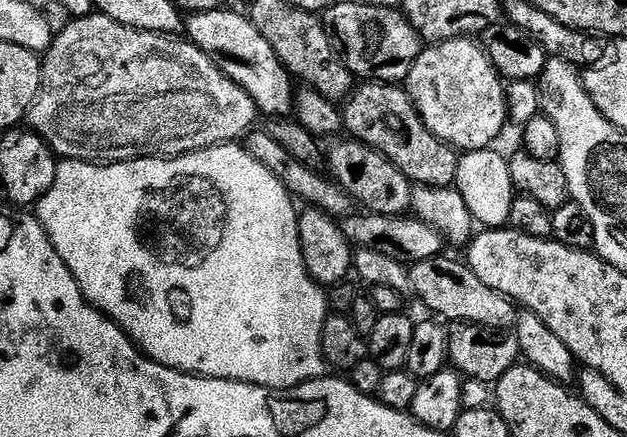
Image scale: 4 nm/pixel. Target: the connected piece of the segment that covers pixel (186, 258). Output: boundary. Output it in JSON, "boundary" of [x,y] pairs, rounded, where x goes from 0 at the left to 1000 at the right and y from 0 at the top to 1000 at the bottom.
{"boundary":[[[368,325],[364,330],[346,330],[317,348],[301,348],[292,357],[234,357],[231,366],[199,366],[190,375],[158,375],[142,366],[99,366],[93,378],[89,416],[83,416],[77,444],[65,449],[59,462],[57,492],[62,508],[70,517],[73,533],[80,538],[80,549],[86,556],[86,568],[96,581],[96,590],[108,606],[112,625],[121,636],[124,652],[131,657],[131,670],[136,673],[137,684],[156,712],[169,716],[175,730],[185,735],[241,824],[255,828],[270,842],[279,842],[289,851],[306,851],[313,860],[337,860],[346,870],[381,870],[391,879],[411,879],[416,888],[440,888],[448,892],[451,888],[469,888],[475,879],[488,879],[493,870],[506,870],[518,863],[522,858],[520,842],[523,844],[520,812],[514,805],[514,757],[517,755],[517,737],[523,721],[523,677],[517,666],[515,652],[501,641],[488,613],[478,535],[475,533],[475,497],[478,485],[477,478],[469,478],[469,467],[472,469],[470,451],[464,449],[463,437],[456,432],[456,423],[450,419],[450,410],[429,380],[407,362],[399,348],[397,336],[388,334],[380,325]]]}

